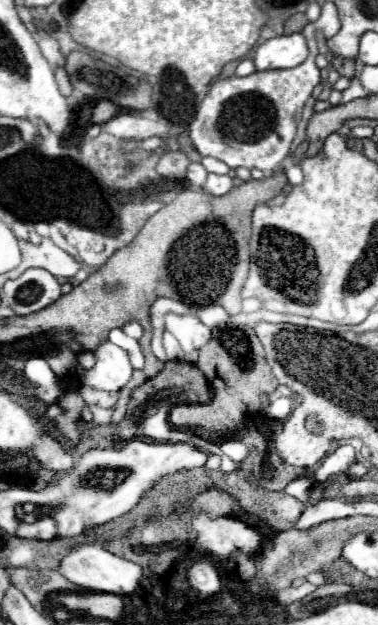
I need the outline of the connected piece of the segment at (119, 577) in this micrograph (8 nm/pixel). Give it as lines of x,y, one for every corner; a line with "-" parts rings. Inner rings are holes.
85,543
85,545
79,545
75,551
71,551
63,561
61,561
61,567
59,567
61,575
65,579
69,579
71,583
75,585
81,585
89,591
97,591
97,593
115,593
115,595
131,595
135,591
141,589
143,581
145,581
145,573
143,573
143,567
129,561
129,559
123,559
119,555
113,555
109,553
107,549
99,547
97,543

